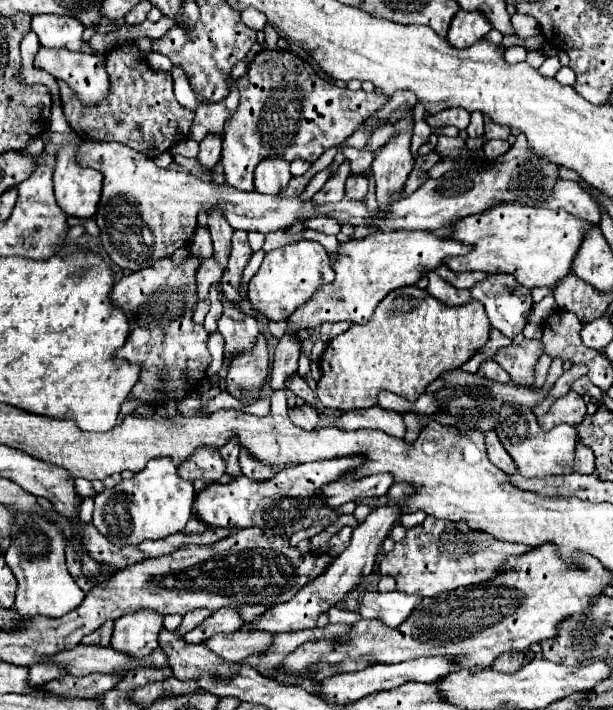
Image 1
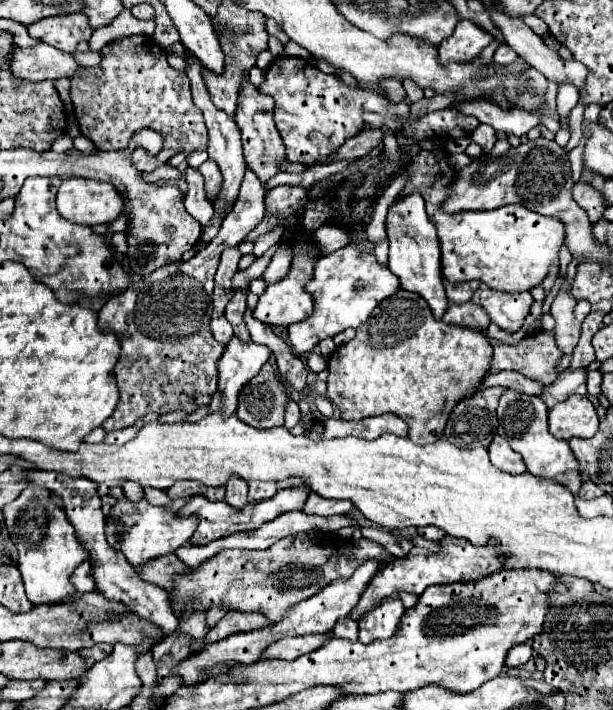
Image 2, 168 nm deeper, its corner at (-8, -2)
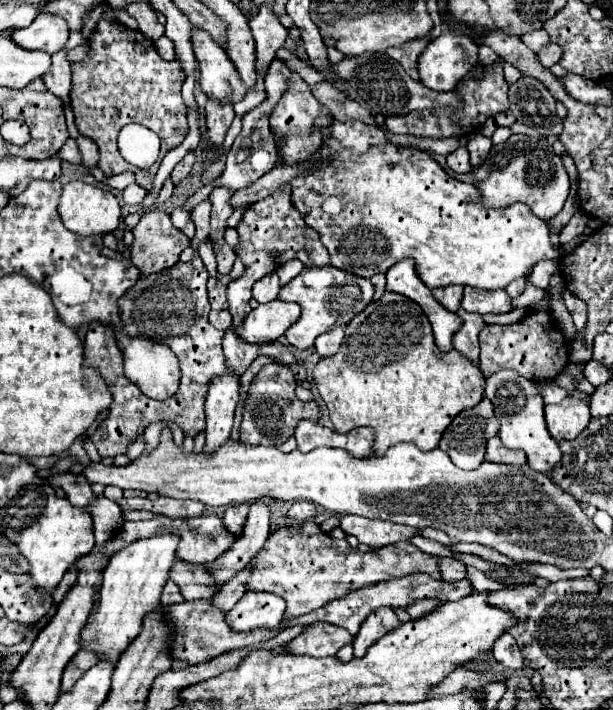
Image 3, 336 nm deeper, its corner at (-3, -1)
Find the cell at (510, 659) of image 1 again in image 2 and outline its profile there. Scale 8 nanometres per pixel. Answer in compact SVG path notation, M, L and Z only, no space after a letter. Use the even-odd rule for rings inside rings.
M530 642L516 644L506 654L506 666L508 668L518 668L518 666L524 666L530 658L532 658L532 646L530 646Z

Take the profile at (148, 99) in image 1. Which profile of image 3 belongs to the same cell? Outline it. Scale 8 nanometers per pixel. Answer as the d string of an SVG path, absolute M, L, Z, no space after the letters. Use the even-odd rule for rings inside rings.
M105 19L99 21L97 29L89 37L89 43L91 49L87 57L79 63L73 63L71 107L75 113L75 125L83 137L89 137L97 143L101 153L97 167L107 177L133 171L137 175L137 183L145 189L151 189L161 159L167 155L167 151L181 145L189 133L187 107L181 99L181 85L185 81L181 65L175 59L161 59L153 41L147 41L143 33L109 23ZM127 123L145 125L161 137L161 155L153 167L139 169L121 157L117 149L117 135Z

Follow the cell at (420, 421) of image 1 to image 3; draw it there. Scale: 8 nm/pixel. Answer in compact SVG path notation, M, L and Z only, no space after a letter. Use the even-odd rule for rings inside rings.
M385 291L379 301L371 301L371 305L351 319L345 327L345 339L339 353L317 363L313 369L313 381L329 409L333 427L339 433L347 433L363 425L375 429L375 455L383 455L391 445L401 441L415 443L421 451L435 449L453 417L463 409L475 407L483 399L485 385L485 377L473 361L467 361L467 357L463 357L457 349L451 349L449 353L441 353L437 349L431 325L421 307L415 301L391 291Z

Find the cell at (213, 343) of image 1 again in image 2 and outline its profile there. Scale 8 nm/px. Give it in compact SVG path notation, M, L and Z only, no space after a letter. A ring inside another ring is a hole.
M218 316L218 318L212 318L210 320L210 328L212 328L212 334L216 340L220 340L222 344L226 344L230 338L232 338L232 326L226 322L224 316Z

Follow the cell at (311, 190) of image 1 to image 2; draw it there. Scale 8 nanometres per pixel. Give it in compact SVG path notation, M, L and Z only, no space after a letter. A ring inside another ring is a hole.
M280 244L276 254L272 256L268 268L262 274L262 280L266 282L266 286L270 286L272 282L280 282L288 274L290 264L292 264L292 248L290 244Z

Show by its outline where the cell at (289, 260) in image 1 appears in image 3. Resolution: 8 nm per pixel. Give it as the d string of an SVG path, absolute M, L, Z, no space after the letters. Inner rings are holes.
M273 299L255 307L243 321L243 327L237 329L237 335L249 343L275 341L301 317L301 307L297 303L285 303Z

